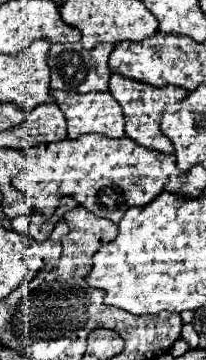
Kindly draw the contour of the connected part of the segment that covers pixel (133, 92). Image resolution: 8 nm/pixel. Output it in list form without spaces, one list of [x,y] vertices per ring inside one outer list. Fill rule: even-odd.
[[[116,73],[110,77],[110,89],[108,91],[112,93],[112,97],[120,103],[120,107],[124,111],[126,135],[130,139],[140,143],[142,147],[156,149],[156,151],[162,151],[162,153],[172,153],[174,151],[172,143],[168,143],[168,137],[160,131],[160,119],[162,119],[162,113],[164,113],[166,105],[182,101],[188,95],[188,91],[184,91],[182,87],[172,87],[172,85],[150,87],[150,85],[140,83],[140,81],[132,81],[128,77],[120,77]]]

